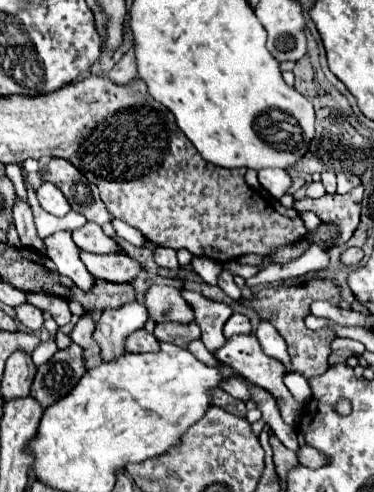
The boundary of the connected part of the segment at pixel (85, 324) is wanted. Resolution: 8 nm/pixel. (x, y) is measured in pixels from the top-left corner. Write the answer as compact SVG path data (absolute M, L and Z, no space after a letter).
M84 314L78 324L74 326L74 330L70 332L70 338L72 342L80 344L86 352L84 352L84 358L86 360L94 360L98 354L96 354L96 344L92 342L92 330L94 330L94 322L90 318L90 314Z

